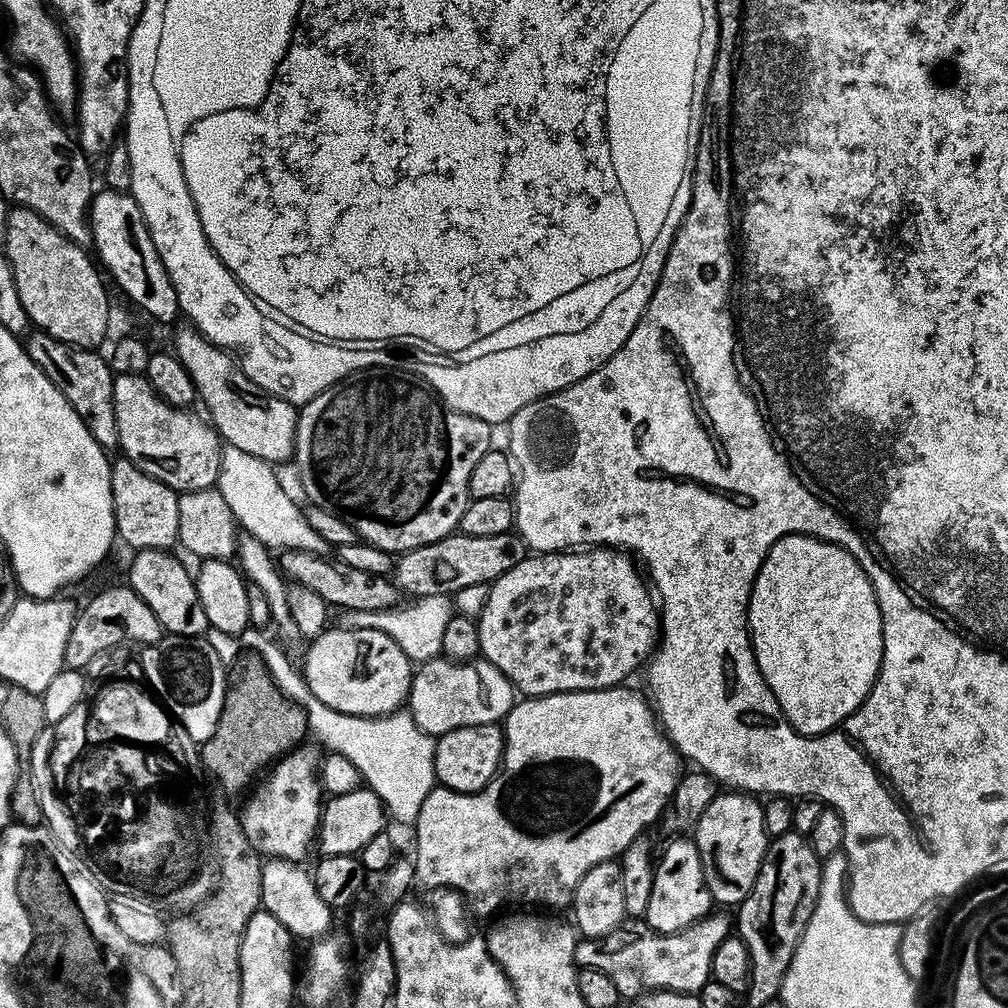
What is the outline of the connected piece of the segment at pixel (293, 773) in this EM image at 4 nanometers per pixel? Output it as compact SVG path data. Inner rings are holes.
M296 754L285 755L271 765L267 775L251 789L252 797L245 802L239 818L246 838L261 857L300 862L317 839L322 808L314 797L308 796L308 779L314 776L311 762L304 756L292 755Z

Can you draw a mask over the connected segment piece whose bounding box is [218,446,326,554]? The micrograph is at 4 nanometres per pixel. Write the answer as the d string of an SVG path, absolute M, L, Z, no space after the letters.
M225 447L220 454L220 478L218 489L232 511L233 518L243 531L248 532L269 550L297 548L317 554L325 551L324 539L310 526L304 517L301 505L292 501L292 496L280 485L277 470L271 463L245 451Z

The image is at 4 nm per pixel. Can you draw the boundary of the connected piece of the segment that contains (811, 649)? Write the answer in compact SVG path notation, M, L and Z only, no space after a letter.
M788 535L771 547L752 584L746 628L760 675L771 689L783 719L803 736L824 735L843 725L864 704L879 676L884 633L876 592L857 560L831 541Z

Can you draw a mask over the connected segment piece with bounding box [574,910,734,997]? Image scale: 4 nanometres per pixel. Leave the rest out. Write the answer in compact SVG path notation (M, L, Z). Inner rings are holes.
M715 911L696 922L694 943L687 940L683 933L665 934L652 931L642 920L625 921L605 935L601 947L597 941L582 940L575 948L574 961L577 967L597 968L609 974L618 986L621 995L638 993L644 985L650 990L701 993L711 979L712 960L718 946L727 940L734 928L733 919ZM638 978L639 980L626 980Z

